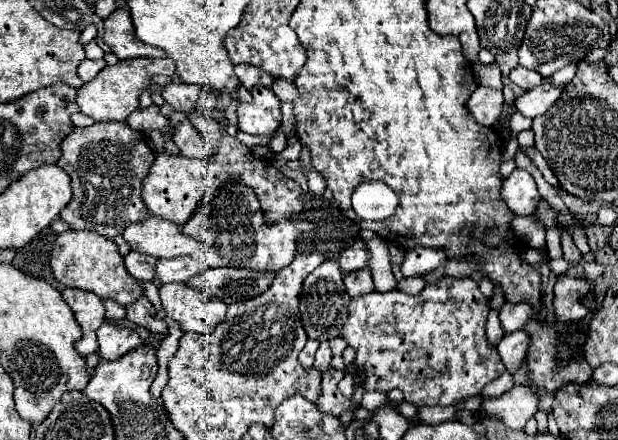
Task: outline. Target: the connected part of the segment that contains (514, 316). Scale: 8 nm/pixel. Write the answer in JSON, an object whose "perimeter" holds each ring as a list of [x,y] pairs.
{"perimeter":[[[504,304],[500,308],[500,324],[506,334],[522,330],[528,318],[532,318],[532,308],[528,304]]]}

